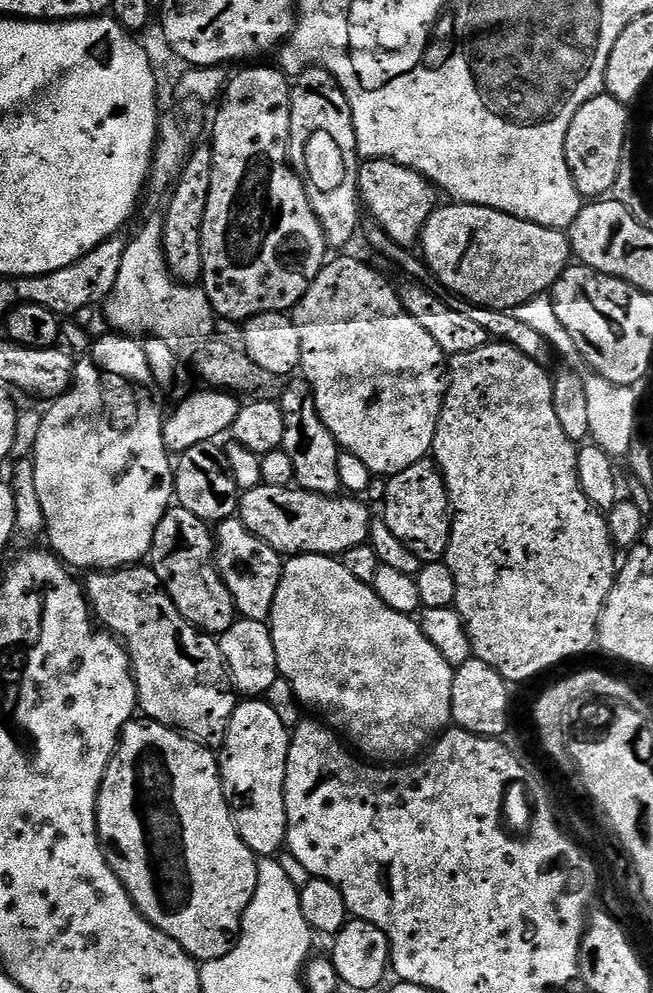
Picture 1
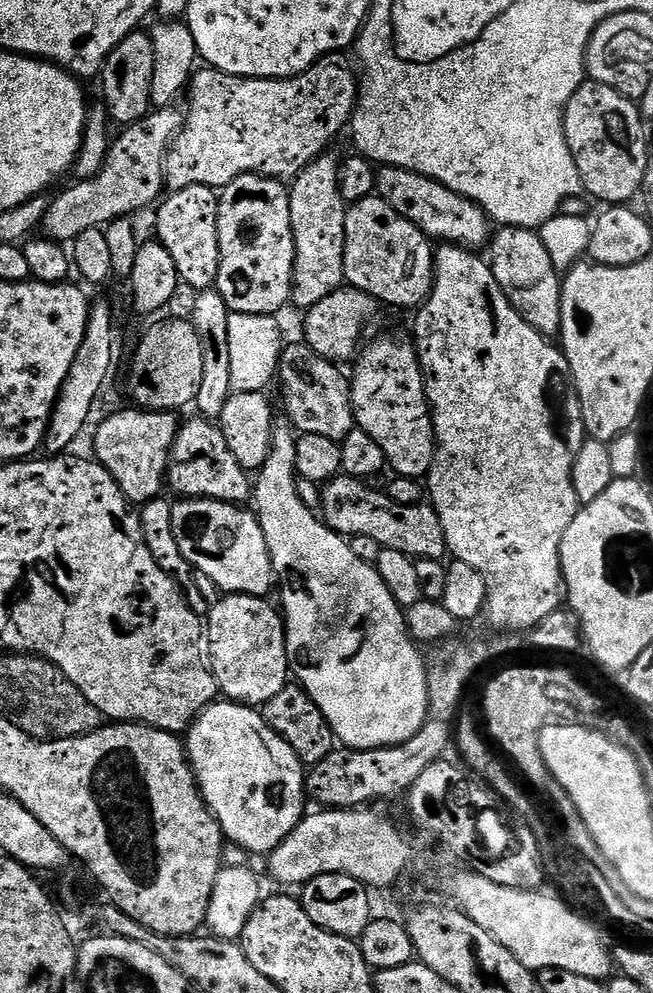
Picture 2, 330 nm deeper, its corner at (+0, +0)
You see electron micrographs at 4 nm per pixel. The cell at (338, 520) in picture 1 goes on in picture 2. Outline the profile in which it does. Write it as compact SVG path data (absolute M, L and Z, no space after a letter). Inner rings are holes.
M343 474L335 476L335 478L323 485L322 492L324 492L324 497L320 500L321 506L324 507L322 519L339 536L345 538L353 536L374 538L374 542L378 542L381 548L398 550L402 554L411 556L416 560L443 561L445 559L444 556L448 552L446 534L442 530L442 522L431 503L421 502L419 504L411 504L410 506L402 506L398 502L391 500L387 491L371 489L367 482L357 480L354 476L345 476Z

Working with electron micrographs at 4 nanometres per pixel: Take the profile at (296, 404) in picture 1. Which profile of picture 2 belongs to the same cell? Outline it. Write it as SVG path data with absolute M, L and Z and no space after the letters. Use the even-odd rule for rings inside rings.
M303 342L283 349L280 354L278 385L284 391L283 415L297 433L322 434L337 442L344 440L356 427L352 409L352 385L349 377L339 372L331 360L314 354L314 350Z

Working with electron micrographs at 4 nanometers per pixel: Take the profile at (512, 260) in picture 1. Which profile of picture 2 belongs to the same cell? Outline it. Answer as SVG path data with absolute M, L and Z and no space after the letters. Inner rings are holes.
M381 167L376 173L375 195L394 206L394 210L398 210L402 218L414 222L414 226L422 229L424 235L433 241L469 250L480 250L483 244L485 247L489 243L488 215L473 200L460 196L445 184L439 184L437 180L432 180L428 176L405 168Z

